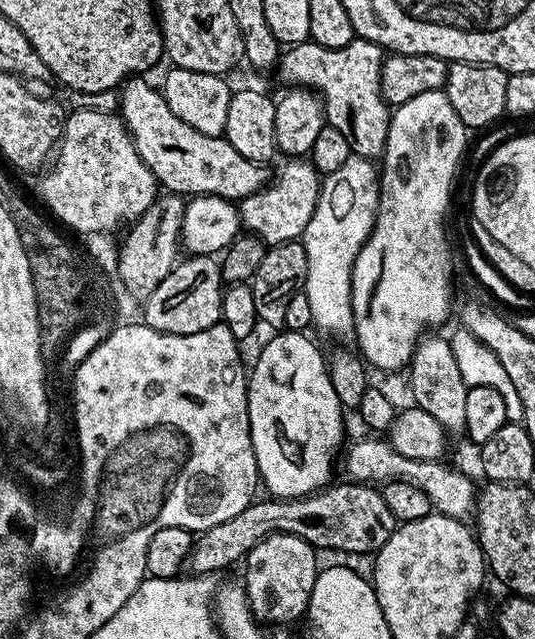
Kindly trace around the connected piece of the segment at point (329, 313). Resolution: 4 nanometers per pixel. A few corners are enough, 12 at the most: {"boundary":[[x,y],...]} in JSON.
{"boundary":[[377,171],[320,182],[302,241],[315,329],[353,333],[352,265],[376,223]]}

